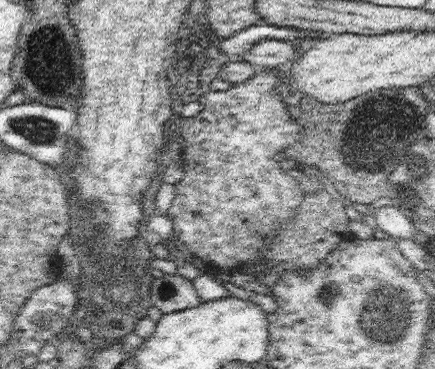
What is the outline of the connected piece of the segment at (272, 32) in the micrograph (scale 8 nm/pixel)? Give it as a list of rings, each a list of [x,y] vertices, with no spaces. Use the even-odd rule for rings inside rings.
[[[259,20],[255,21],[255,25],[251,25],[247,29],[235,33],[232,37],[223,39],[220,43],[220,51],[224,55],[239,56],[241,59],[243,53],[247,53],[253,45],[257,45],[263,39],[293,41],[299,39],[319,40],[322,37],[325,36],[321,35],[321,33],[271,26]]]

